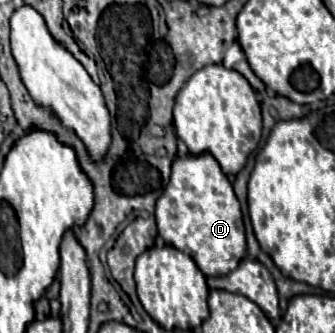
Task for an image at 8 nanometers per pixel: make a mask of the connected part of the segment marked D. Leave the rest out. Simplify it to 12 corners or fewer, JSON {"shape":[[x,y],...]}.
{"shape":[[208,152],[174,160],[164,242],[206,276],[246,254],[240,202]]}

